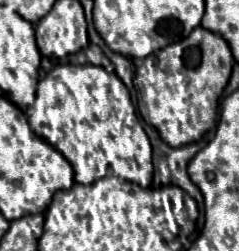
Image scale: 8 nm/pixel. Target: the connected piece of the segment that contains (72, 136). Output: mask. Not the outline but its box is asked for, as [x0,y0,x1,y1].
[27,65,151,187]

